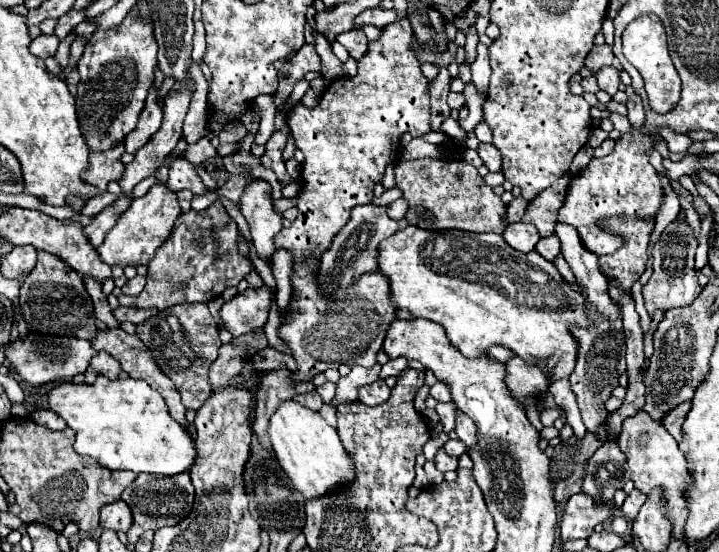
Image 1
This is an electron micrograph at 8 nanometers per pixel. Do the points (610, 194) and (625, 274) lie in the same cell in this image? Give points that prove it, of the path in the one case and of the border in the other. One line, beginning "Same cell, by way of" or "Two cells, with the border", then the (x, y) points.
Two cells, with the border (598, 257), (616, 252), (622, 246), (622, 239), (617, 235), (610, 235), (602, 231), (597, 226), (597, 220), (614, 215), (654, 218)

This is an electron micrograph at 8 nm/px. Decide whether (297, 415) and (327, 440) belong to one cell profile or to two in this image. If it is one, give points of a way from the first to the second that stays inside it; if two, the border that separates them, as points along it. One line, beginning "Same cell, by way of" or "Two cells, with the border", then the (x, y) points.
Same cell, by way of (311, 433)

